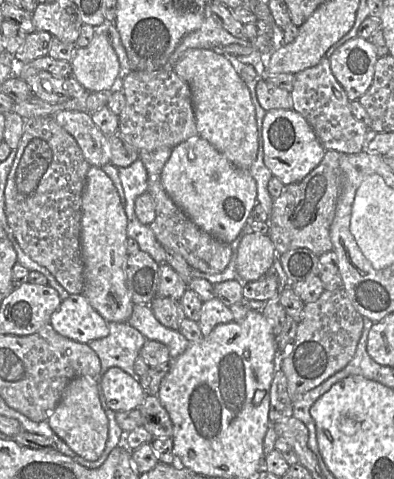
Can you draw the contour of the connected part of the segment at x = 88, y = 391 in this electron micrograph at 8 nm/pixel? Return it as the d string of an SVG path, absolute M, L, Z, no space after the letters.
M87 376L73 378L65 387L54 412L47 419L52 431L70 449L88 461L102 455L108 439L108 418L101 407L98 383Z

